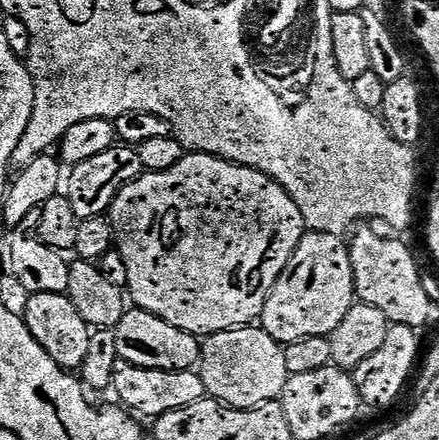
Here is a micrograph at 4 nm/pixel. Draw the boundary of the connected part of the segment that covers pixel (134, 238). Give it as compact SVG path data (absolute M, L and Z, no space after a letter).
M198 153L184 154L183 160L173 165L173 169L148 171L129 185L125 185L125 189L121 189L119 196L111 202L109 218L113 239L117 244L117 255L119 251L120 257L123 258L123 267L127 270L125 287L133 303L135 298L134 306L138 310L148 311L169 321L169 325L177 325L177 329L185 329L185 333L193 333L200 337L252 326L262 316L263 307L271 295L271 290L277 285L281 273L289 265L297 245L305 234L301 211L277 181L252 167L242 167L240 163L230 163L228 159L218 159L215 155Z

